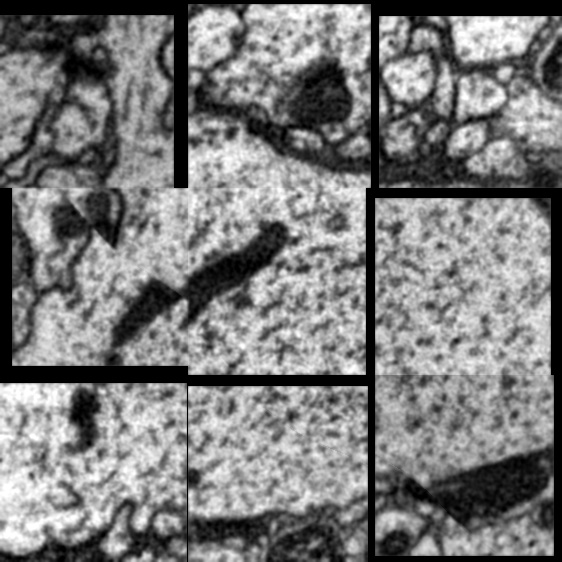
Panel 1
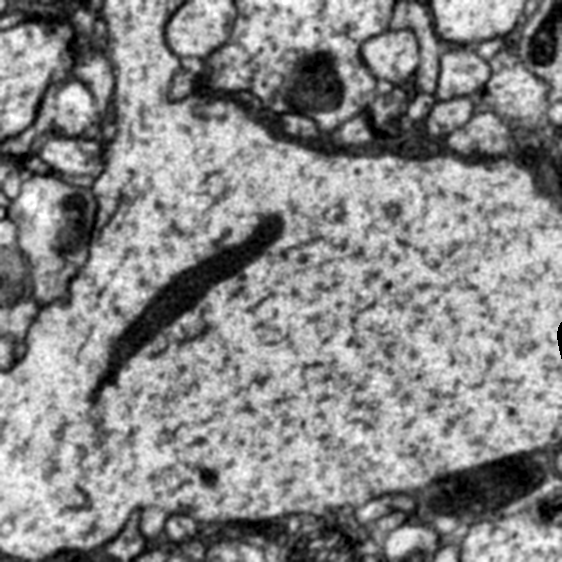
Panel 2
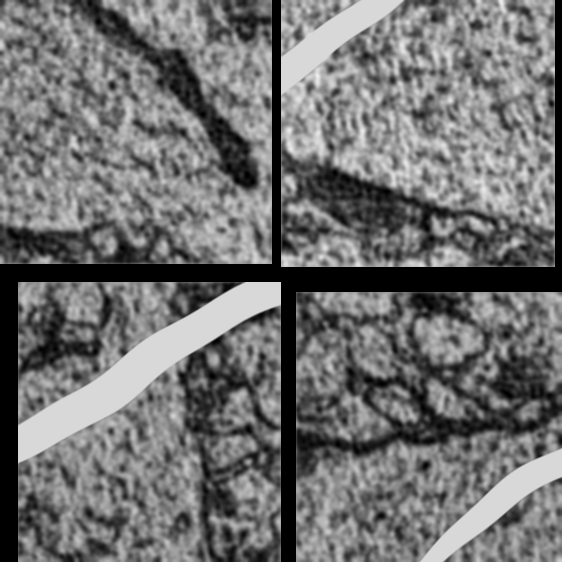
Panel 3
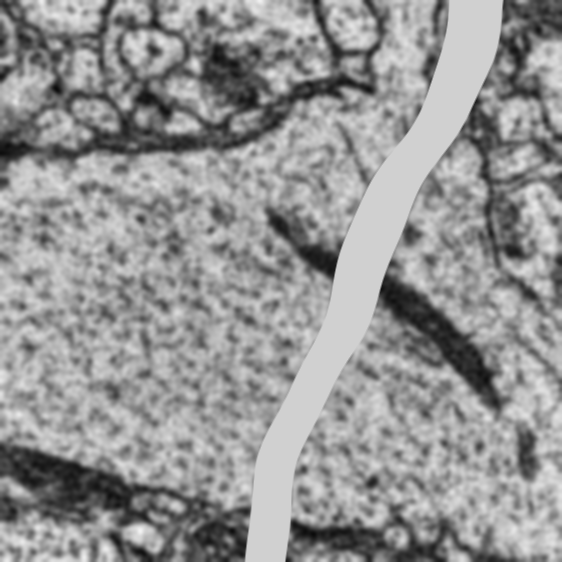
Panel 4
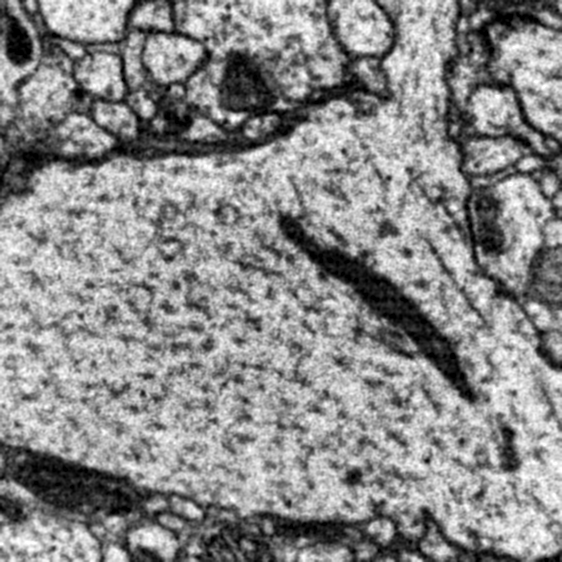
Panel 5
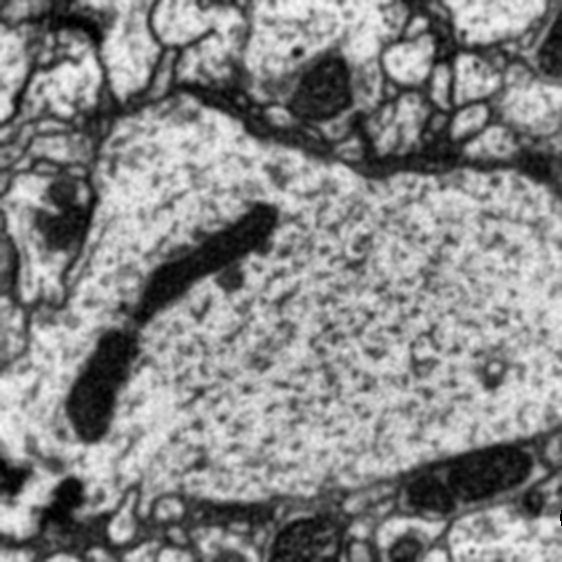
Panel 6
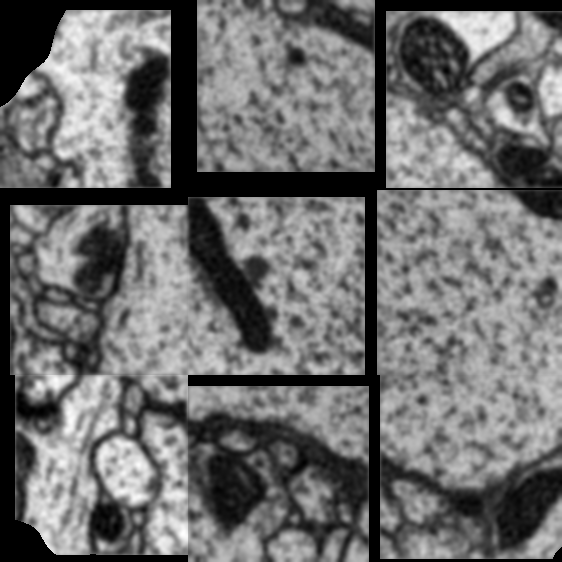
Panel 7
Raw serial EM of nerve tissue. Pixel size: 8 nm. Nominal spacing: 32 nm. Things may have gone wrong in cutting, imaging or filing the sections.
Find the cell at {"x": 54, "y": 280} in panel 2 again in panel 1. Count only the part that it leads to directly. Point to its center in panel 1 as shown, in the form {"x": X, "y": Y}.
{"x": 55, "y": 203}

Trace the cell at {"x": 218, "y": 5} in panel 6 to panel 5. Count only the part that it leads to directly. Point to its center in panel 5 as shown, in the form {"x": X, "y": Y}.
{"x": 358, "y": 23}

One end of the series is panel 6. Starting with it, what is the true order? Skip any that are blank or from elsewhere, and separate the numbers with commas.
6, 7, 1, 2, 5, 4, 3

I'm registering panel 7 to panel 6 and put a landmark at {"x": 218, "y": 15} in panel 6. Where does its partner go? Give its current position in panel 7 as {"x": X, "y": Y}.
{"x": 123, "y": 493}

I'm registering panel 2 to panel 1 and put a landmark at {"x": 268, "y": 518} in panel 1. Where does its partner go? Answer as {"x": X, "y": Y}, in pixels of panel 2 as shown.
{"x": 287, "y": 516}

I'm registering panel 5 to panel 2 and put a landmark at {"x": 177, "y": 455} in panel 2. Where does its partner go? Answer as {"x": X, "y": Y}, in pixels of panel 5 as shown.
{"x": 384, "y": 455}

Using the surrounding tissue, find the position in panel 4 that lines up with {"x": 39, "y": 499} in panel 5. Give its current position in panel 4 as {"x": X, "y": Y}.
{"x": 33, "y": 497}

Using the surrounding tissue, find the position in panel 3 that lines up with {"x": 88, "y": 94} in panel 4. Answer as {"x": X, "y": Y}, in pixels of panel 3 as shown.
{"x": 384, "y": 381}

